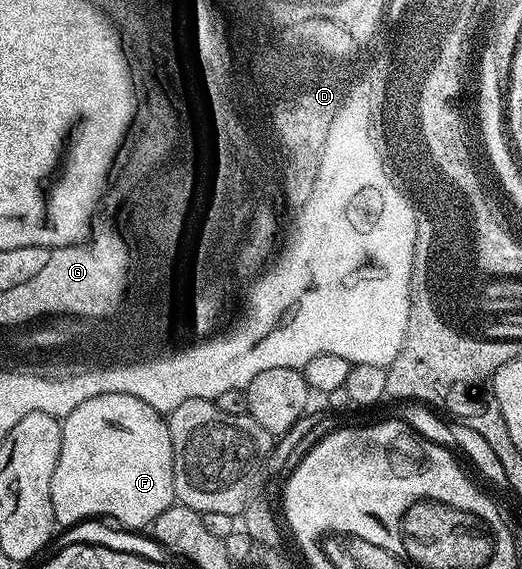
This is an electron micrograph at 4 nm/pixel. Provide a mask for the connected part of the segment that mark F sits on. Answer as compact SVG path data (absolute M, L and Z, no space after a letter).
M126 393L82 401L62 420L62 449L50 493L61 528L95 515L117 519L124 527L147 528L176 499L167 418Z

